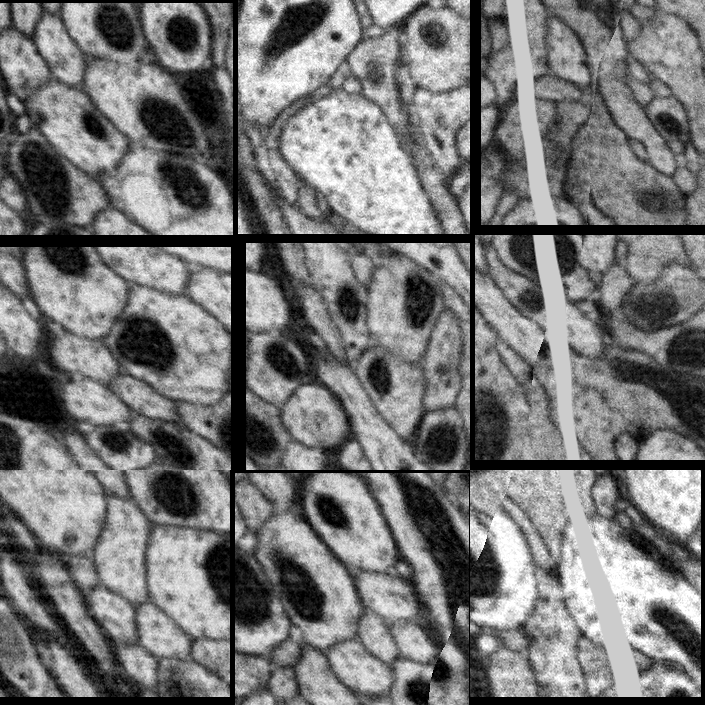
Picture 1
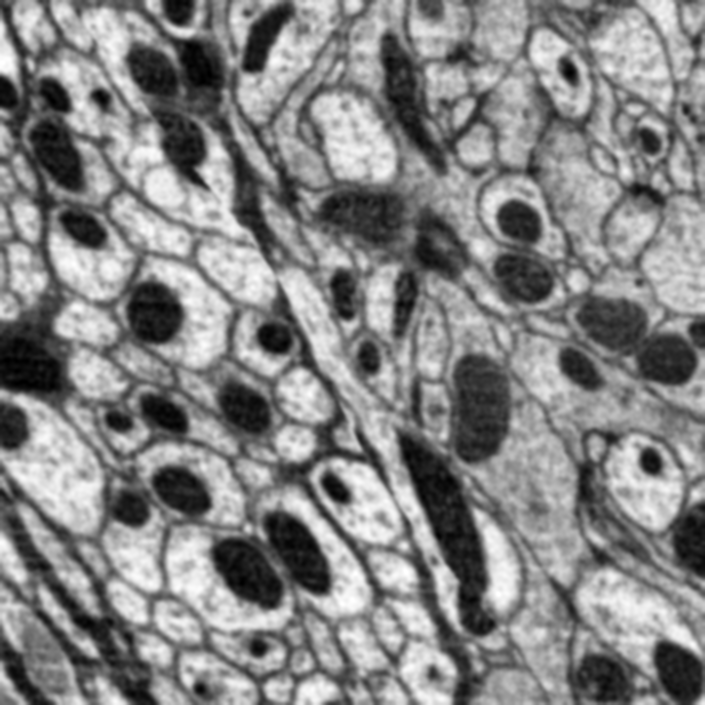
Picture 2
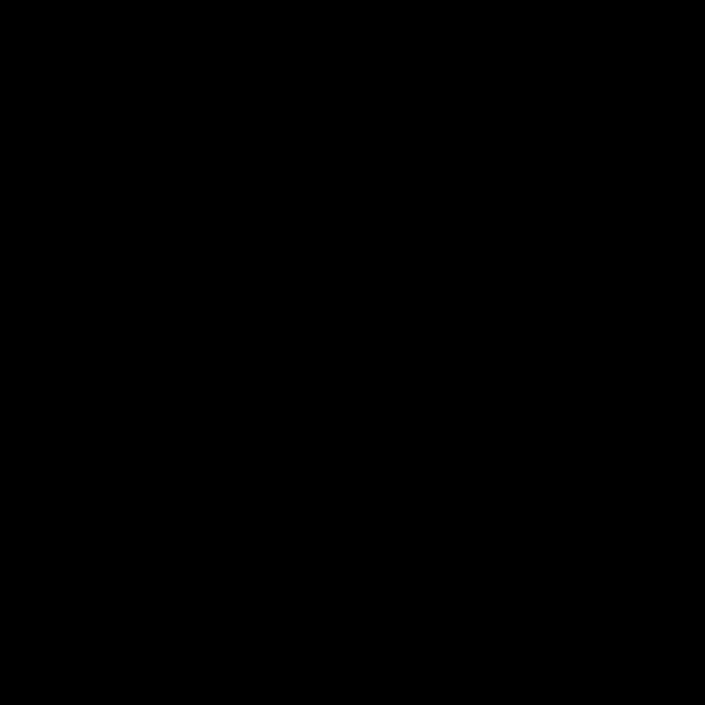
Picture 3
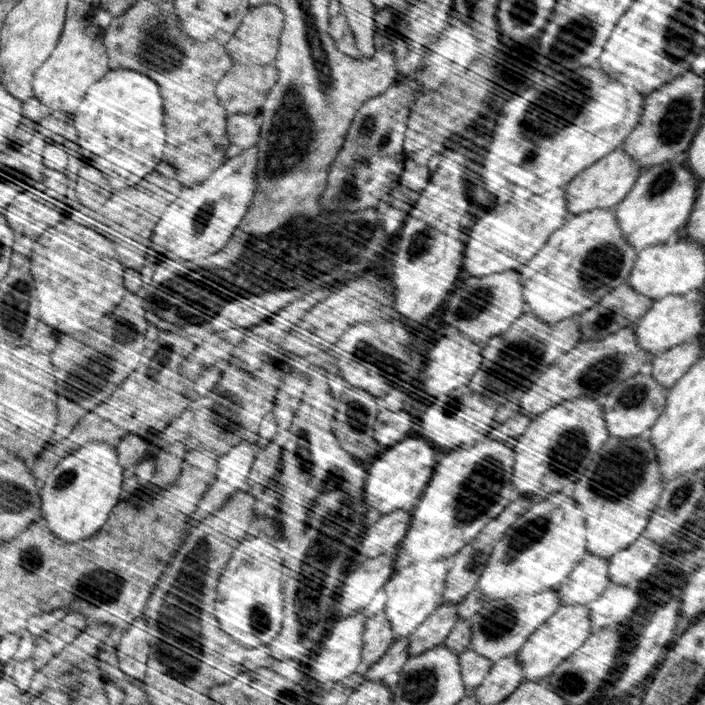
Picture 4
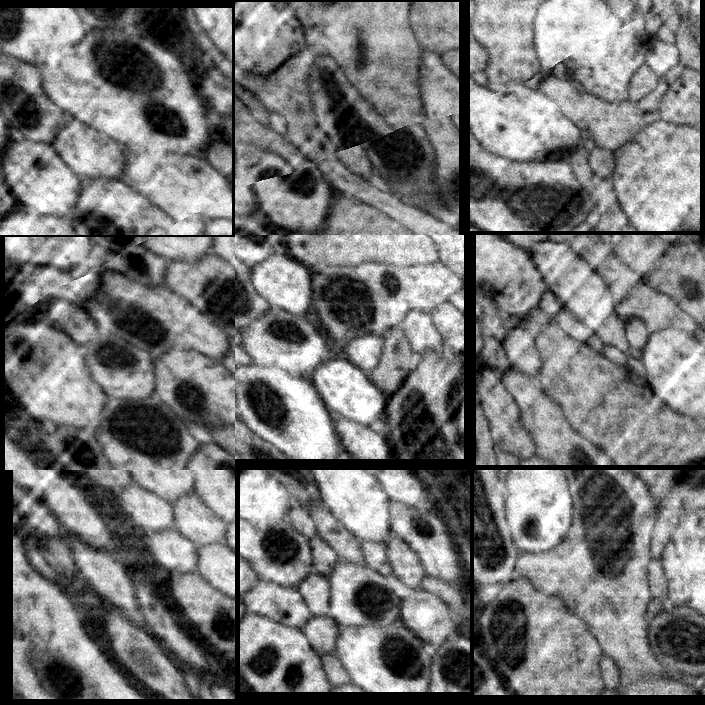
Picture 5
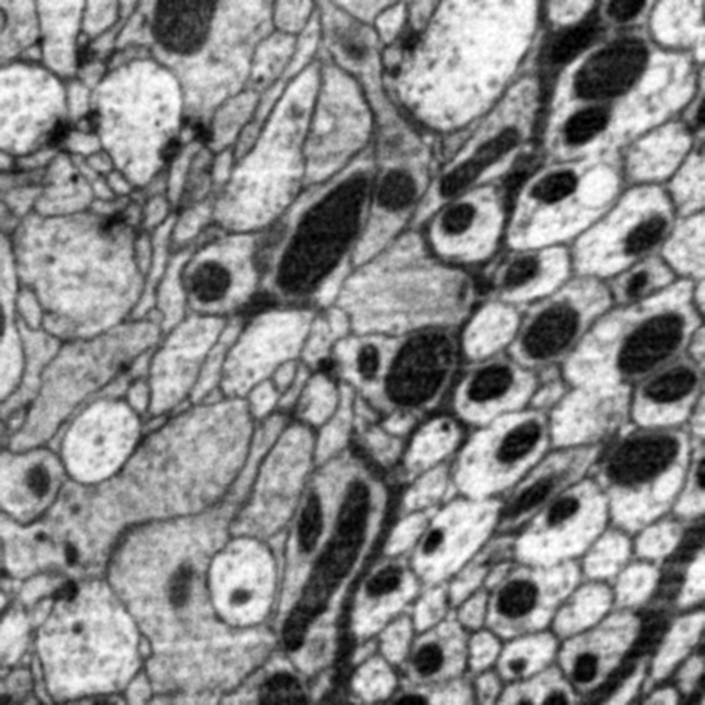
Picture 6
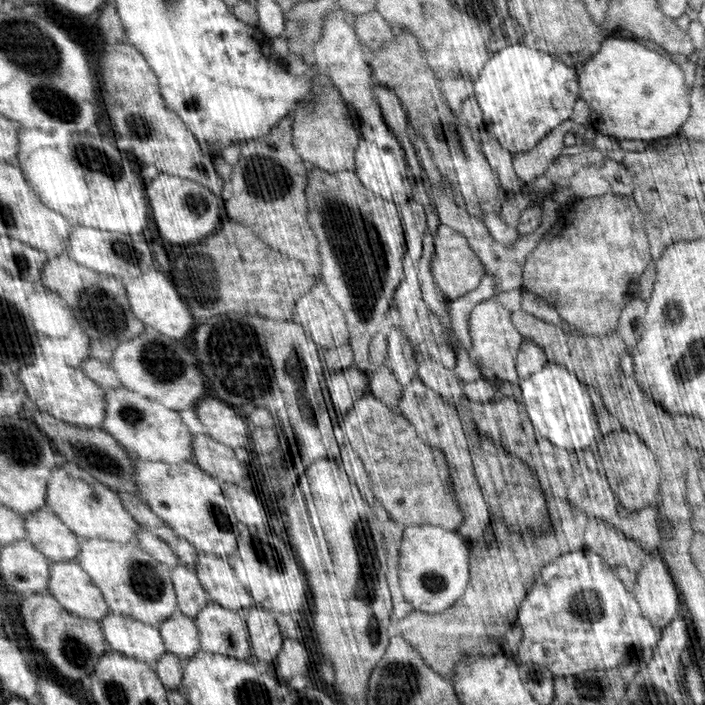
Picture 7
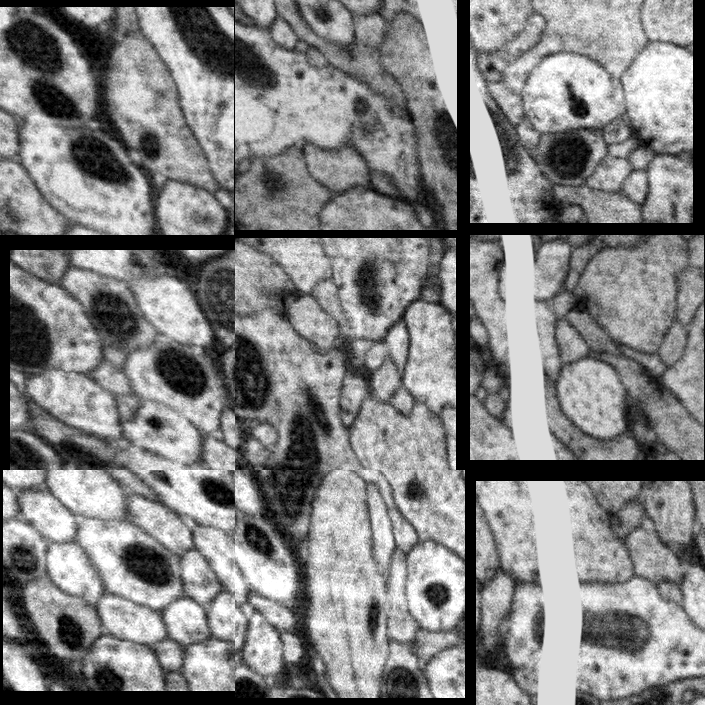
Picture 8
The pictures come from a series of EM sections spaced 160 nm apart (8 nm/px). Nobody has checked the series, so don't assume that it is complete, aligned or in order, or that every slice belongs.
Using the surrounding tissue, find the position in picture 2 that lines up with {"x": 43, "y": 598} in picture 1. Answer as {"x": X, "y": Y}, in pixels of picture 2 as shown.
{"x": 75, "y": 602}

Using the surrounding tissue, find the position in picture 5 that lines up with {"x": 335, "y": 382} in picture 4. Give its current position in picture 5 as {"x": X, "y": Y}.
{"x": 421, "y": 301}

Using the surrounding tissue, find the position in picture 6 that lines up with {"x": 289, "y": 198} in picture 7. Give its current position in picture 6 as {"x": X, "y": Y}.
{"x": 378, "y": 209}

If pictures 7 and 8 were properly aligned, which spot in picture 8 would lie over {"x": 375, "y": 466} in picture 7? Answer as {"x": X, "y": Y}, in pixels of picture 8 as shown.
{"x": 390, "y": 473}

